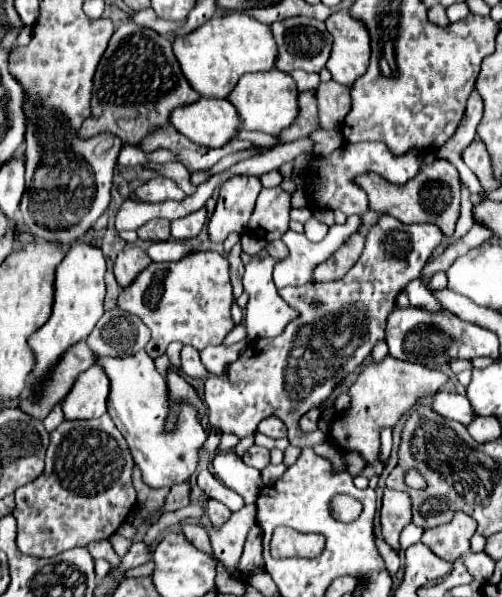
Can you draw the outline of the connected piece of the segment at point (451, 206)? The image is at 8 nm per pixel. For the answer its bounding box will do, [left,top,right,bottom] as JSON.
[359,160,461,236]

